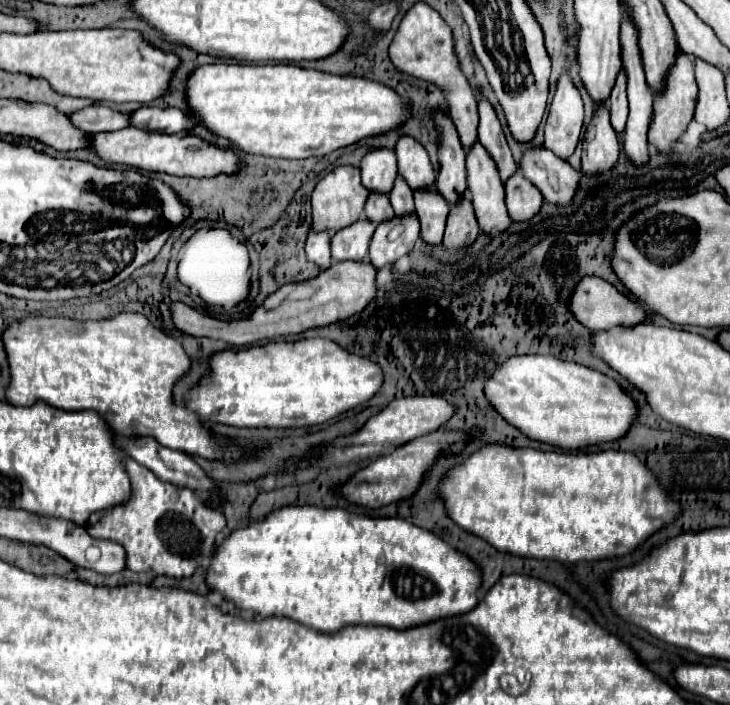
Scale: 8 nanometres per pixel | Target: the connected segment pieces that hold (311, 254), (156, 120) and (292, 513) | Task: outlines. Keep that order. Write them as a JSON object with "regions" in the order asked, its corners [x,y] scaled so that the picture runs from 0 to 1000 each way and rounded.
{"regions":[[[[423,328],[421,345],[418,345],[418,362],[426,373],[432,373],[440,382],[448,382],[453,376],[453,356],[451,356],[453,330],[451,328]]],[[[193,152],[179,160],[179,177],[201,186],[226,186],[226,189],[259,189],[267,177],[259,172],[259,160],[248,155],[215,155],[215,152]]],[[[385,719],[379,725],[374,725],[360,742],[349,742],[341,745],[336,750],[325,750],[319,753],[300,776],[297,787],[292,790],[286,807],[284,807],[284,827],[289,835],[297,835],[305,841],[305,847],[311,852],[319,852],[330,867],[347,867],[355,875],[368,875],[368,872],[379,872],[379,875],[396,875],[401,881],[410,881],[421,889],[429,889],[434,895],[464,895],[473,887],[533,887],[541,892],[560,892],[560,887],[582,887],[582,881],[599,881],[599,875],[621,875],[621,870],[640,870],[642,864],[648,864],[648,858],[653,858],[656,847],[653,838],[659,833],[659,804],[645,796],[637,784],[621,779],[618,773],[612,773],[604,762],[599,762],[596,756],[577,750],[555,736],[544,736],[544,733],[522,733],[522,736],[511,736],[503,730],[489,730],[484,725],[473,725],[467,719],[456,719],[456,722],[442,722],[442,719]]]]}

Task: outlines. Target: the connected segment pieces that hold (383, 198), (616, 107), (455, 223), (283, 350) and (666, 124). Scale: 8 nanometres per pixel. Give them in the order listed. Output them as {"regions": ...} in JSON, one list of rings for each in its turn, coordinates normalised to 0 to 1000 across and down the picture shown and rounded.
{"regions":[[[[508,274],[503,288],[500,288],[500,305],[505,313],[511,316],[522,316],[522,313],[533,313],[541,308],[538,294],[533,288],[533,279],[525,274]]],[[[856,101],[848,104],[840,132],[834,138],[834,163],[837,163],[837,177],[845,189],[845,194],[853,189],[856,183],[856,172],[859,172],[859,121],[856,121]]],[[[634,279],[629,288],[618,294],[618,302],[612,308],[612,325],[607,336],[607,348],[612,353],[626,353],[632,348],[648,345],[656,333],[656,319],[648,302],[648,291],[640,279]]],[[[442,478],[412,481],[404,487],[366,487],[349,489],[330,498],[303,498],[289,506],[289,529],[275,540],[270,552],[262,555],[256,577],[267,583],[278,597],[308,600],[319,606],[426,606],[440,603],[451,594],[464,591],[467,586],[486,580],[505,569],[525,543],[522,521],[500,506],[489,506],[467,492],[459,484]]],[[[930,72],[925,92],[916,98],[916,106],[914,106],[914,126],[908,129],[908,135],[900,135],[897,146],[895,146],[897,166],[895,166],[895,174],[889,183],[889,200],[900,209],[903,217],[908,217],[908,220],[922,217],[922,206],[941,186],[941,177],[949,169],[952,149],[955,149],[955,118],[952,118],[952,106],[949,106],[949,87]]]]}

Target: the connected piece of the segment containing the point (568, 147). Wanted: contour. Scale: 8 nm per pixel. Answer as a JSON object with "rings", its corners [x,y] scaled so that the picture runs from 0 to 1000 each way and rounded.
{"rings":[[[771,104],[747,174],[747,211],[777,228],[793,200],[799,177],[799,143],[779,104]]]}

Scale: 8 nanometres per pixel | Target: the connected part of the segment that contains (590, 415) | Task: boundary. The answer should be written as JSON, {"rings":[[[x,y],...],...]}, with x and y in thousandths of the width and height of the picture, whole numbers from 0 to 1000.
{"rings":[[[747,504],[700,506],[664,540],[664,560],[714,614],[777,640],[845,626],[875,591],[873,569],[837,535]]]}

